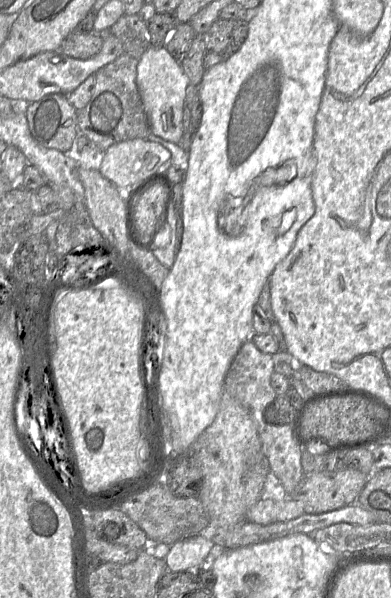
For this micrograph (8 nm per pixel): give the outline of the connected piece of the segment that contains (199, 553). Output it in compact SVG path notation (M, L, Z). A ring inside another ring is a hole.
M196 535L170 545L166 569L172 572L196 571L205 566L205 559L214 546L209 539Z

